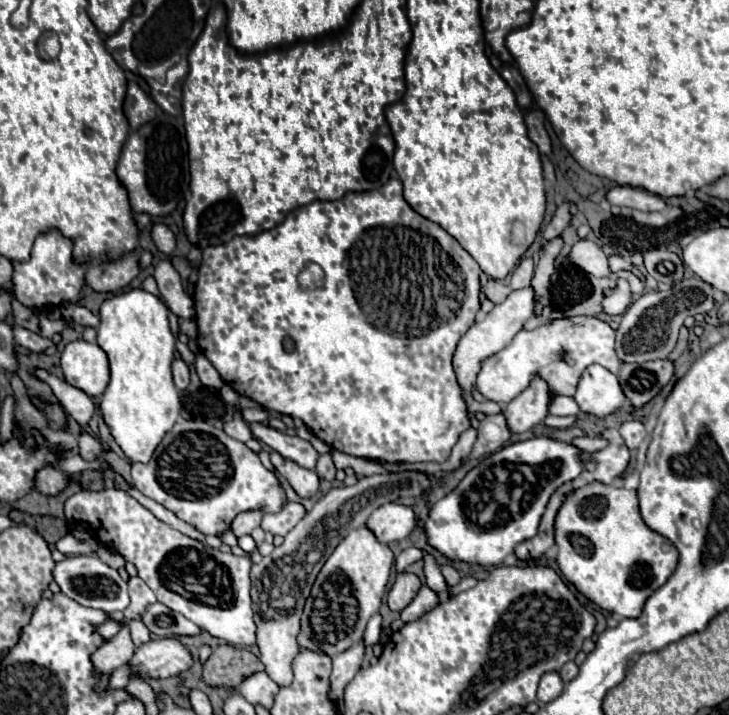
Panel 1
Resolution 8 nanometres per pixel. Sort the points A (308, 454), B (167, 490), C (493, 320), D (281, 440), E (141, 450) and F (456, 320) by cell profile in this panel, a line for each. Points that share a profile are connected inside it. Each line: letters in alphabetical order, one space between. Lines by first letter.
A D
B
C
E
F

